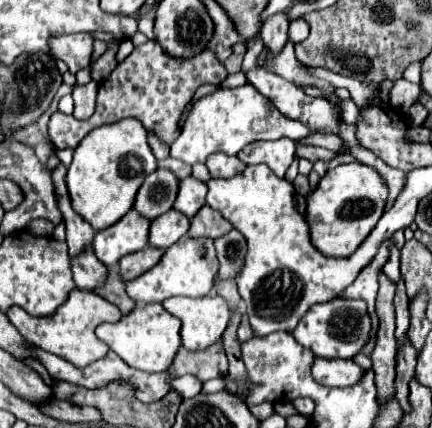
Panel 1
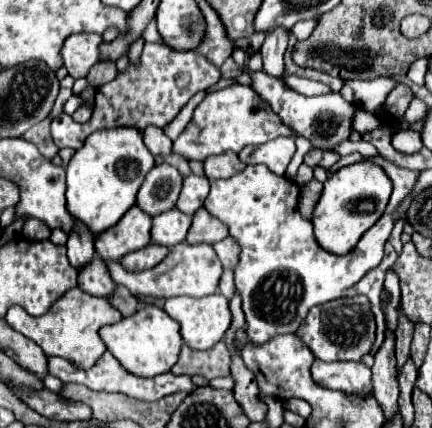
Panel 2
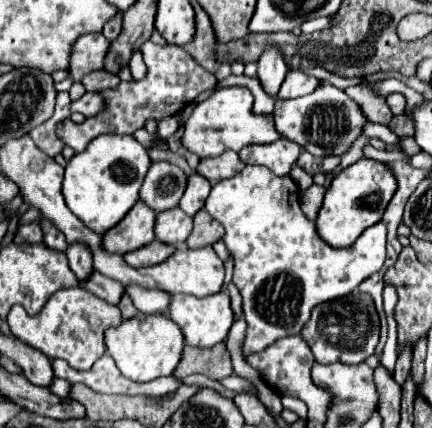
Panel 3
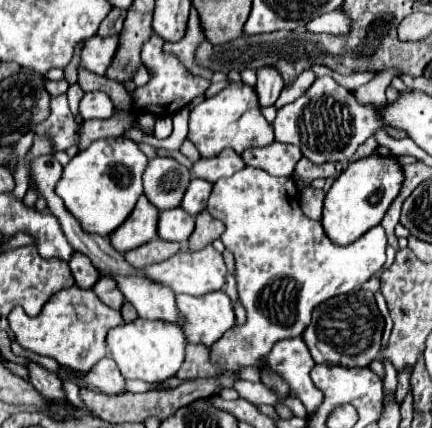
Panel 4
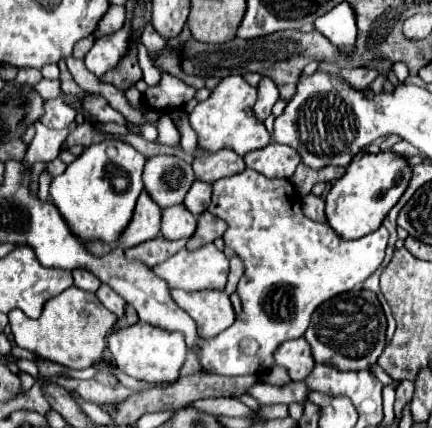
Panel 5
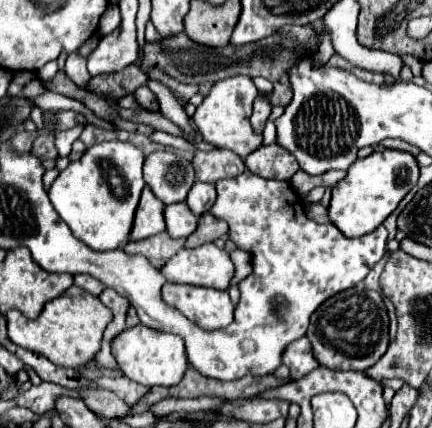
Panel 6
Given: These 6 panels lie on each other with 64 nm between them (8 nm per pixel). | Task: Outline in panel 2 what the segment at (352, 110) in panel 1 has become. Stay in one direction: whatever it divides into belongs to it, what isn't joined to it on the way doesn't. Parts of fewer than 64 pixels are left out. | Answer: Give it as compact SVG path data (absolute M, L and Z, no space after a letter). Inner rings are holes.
M356 110L356 116L354 116L354 130L358 130L358 134L368 134L372 130L378 130L382 128L382 122L372 116L370 112L364 112L364 110Z

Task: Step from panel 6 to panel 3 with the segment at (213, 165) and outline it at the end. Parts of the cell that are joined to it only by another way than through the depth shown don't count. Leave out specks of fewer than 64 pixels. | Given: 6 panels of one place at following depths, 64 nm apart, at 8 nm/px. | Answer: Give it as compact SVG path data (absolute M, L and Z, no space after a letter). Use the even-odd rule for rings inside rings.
M228 150L224 154L216 156L216 158L202 158L198 168L196 168L196 174L204 176L206 180L210 180L214 184L218 180L232 178L242 168L244 168L244 162L240 160L240 156L236 152L232 152L232 150Z

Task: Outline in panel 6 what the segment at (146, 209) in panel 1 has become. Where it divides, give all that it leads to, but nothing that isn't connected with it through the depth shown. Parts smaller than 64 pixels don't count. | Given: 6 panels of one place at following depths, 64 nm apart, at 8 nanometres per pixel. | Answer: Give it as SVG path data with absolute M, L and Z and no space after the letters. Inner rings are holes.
M152 152L146 156L144 180L164 204L186 200L196 182L192 164L180 160L174 152Z

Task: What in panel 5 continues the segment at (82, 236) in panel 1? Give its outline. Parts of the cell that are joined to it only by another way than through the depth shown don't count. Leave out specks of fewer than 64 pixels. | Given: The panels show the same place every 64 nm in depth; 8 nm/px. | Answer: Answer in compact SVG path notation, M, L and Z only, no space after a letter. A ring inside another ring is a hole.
M74 270L74 286L82 288L82 290L88 290L88 292L96 292L100 288L100 280L88 272L88 270Z

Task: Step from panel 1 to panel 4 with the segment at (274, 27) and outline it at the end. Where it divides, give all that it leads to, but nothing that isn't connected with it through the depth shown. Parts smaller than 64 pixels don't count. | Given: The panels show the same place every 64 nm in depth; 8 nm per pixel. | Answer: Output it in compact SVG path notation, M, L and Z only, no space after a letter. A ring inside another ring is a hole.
M272 66L258 68L256 92L258 92L258 104L260 104L260 108L272 106L278 100L280 90L282 90L282 76Z

